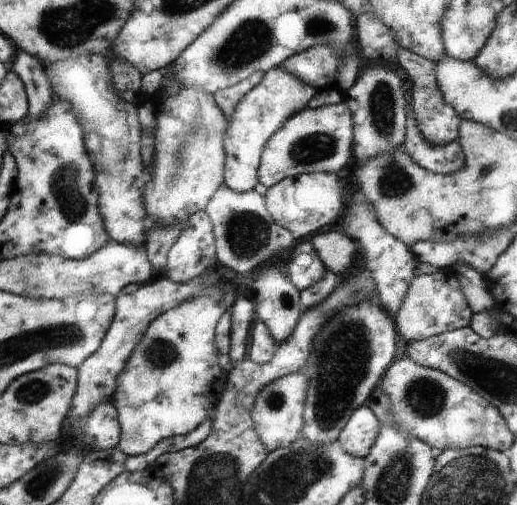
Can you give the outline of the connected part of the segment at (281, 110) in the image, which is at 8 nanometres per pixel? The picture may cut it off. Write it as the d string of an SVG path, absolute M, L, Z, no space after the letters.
M274 68L265 73L265 77L237 105L237 110L228 120L228 132L225 134L225 183L238 193L254 190L260 181L261 155L269 139L285 125L292 115L307 107L318 91L313 84L306 83L284 68Z

